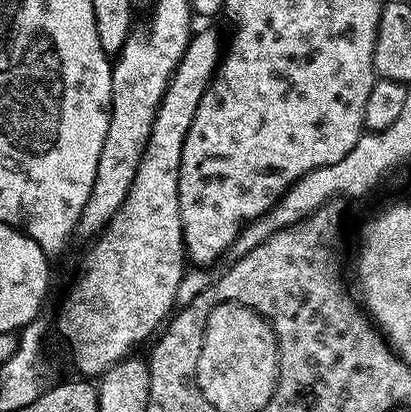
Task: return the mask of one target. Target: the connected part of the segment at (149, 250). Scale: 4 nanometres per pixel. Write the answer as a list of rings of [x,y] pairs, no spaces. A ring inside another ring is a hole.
[[[204,28],[201,32],[199,29],[186,46],[186,54],[182,54],[162,94],[162,102],[154,114],[150,142],[146,142],[146,150],[142,150],[142,162],[138,162],[138,174],[134,174],[134,182],[130,182],[126,202],[118,206],[114,218],[110,218],[106,227],[89,243],[93,244],[80,264],[80,273],[64,296],[64,305],[60,308],[60,317],[54,320],[54,328],[68,343],[68,356],[81,377],[99,378],[119,360],[128,359],[143,340],[153,339],[154,333],[177,307],[178,282],[182,282],[186,271],[184,231],[178,202],[182,146],[186,142],[186,134],[190,134],[194,114],[198,114],[198,102],[202,102],[202,94],[206,94],[208,83],[215,76],[221,59],[222,40],[220,44],[219,34],[212,28]]]

